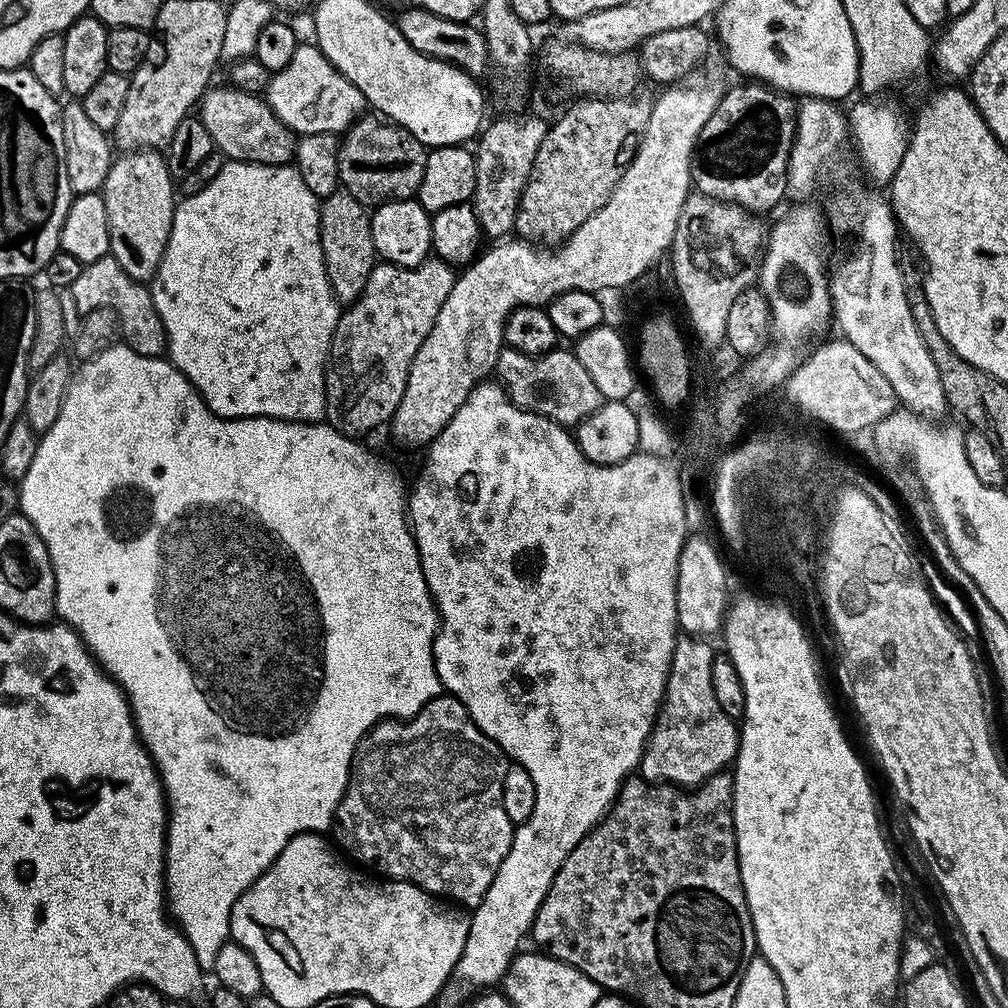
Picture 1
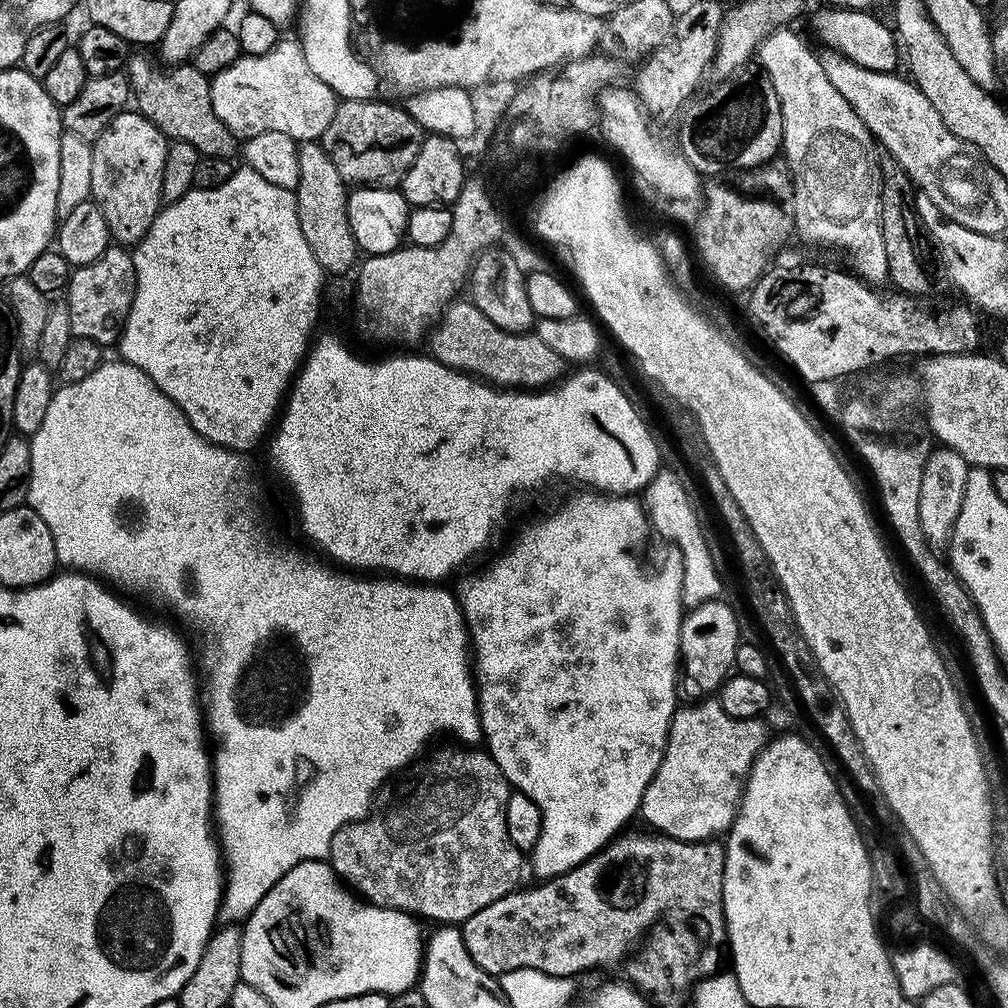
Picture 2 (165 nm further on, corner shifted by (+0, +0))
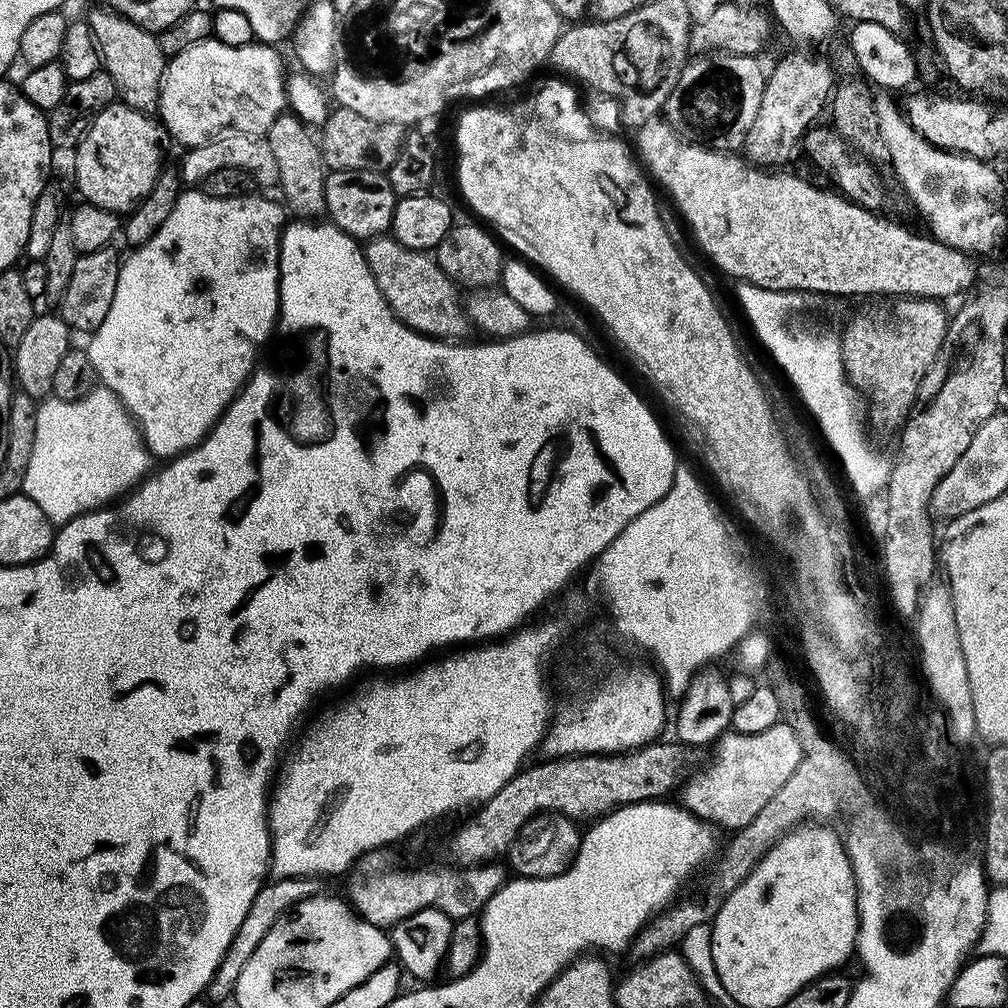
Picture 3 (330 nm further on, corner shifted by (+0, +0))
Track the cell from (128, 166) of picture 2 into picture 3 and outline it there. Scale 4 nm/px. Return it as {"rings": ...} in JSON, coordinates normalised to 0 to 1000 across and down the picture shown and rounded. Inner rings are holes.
{"rings":[[[113,101],[97,113],[74,152],[75,187],[86,201],[126,212],[149,192],[164,162],[163,147],[159,142],[165,139],[165,131],[147,115],[150,114],[146,110],[128,107],[122,101]]]}

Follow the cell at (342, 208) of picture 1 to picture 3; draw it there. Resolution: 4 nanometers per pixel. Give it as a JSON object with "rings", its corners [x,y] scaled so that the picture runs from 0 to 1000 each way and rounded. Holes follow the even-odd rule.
{"rings":[[[283,113],[274,118],[272,125],[268,125],[264,138],[268,149],[272,149],[272,161],[276,161],[276,187],[282,189],[280,198],[285,209],[294,216],[320,215],[323,210],[323,188],[327,168],[321,162],[317,141],[311,128],[292,113]]]}

